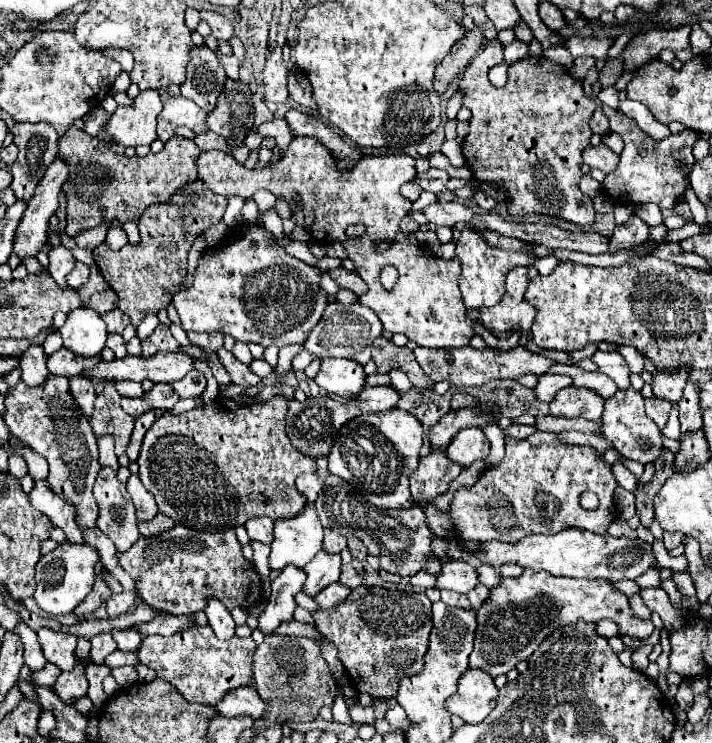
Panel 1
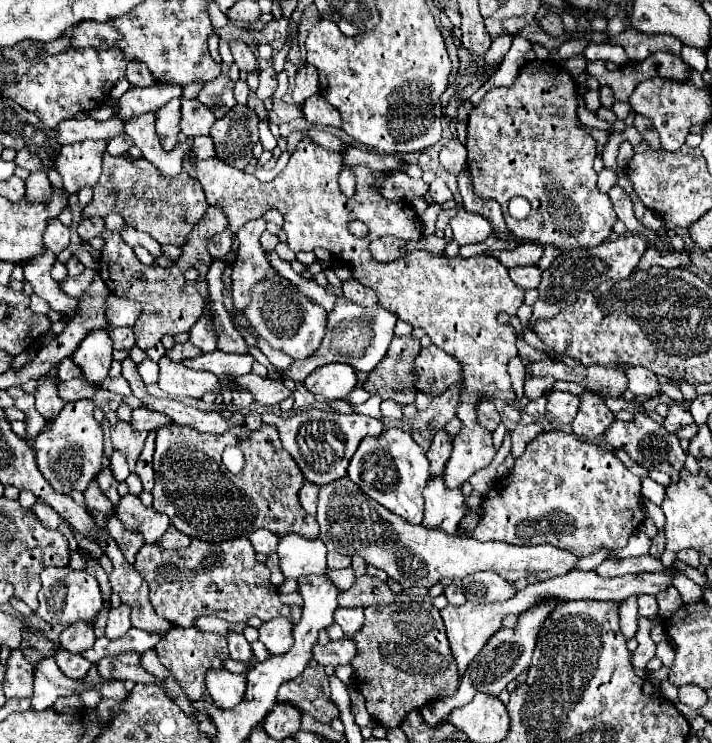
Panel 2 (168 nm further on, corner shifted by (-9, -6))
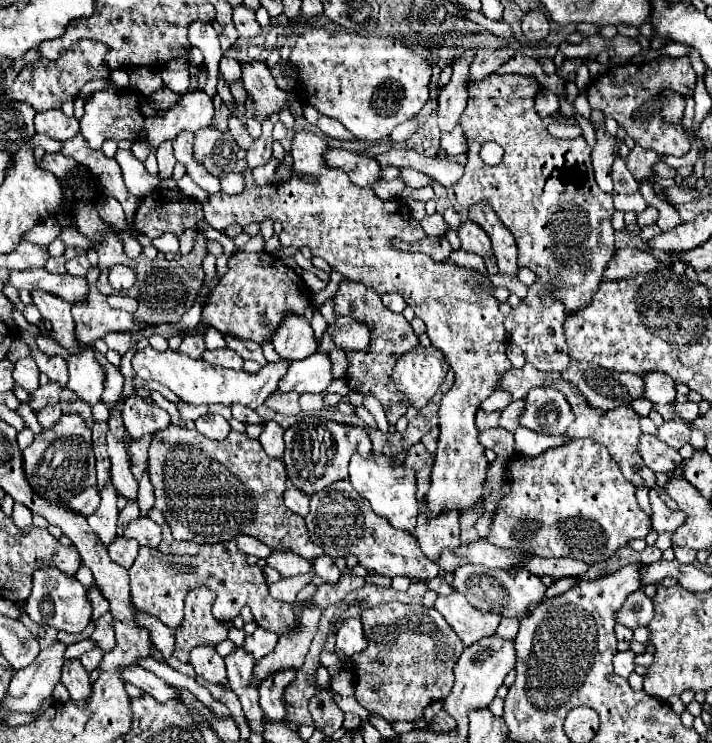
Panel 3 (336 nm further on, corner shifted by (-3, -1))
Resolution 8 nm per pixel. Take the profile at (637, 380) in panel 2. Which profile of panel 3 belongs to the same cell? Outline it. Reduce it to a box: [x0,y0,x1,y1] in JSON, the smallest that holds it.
[644,373,676,405]

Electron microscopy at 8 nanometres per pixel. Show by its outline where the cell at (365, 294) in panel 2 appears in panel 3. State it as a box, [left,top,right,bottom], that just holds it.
[334,281,418,425]

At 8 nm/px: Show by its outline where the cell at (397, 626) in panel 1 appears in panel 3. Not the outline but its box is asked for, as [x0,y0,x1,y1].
[352,601,464,723]

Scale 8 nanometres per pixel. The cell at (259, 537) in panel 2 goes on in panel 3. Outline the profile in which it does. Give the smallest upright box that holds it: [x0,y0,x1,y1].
[236,535,272,559]

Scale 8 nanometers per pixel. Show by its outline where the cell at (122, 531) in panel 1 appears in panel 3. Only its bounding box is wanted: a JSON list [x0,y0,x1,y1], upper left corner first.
[108,537,138,569]

